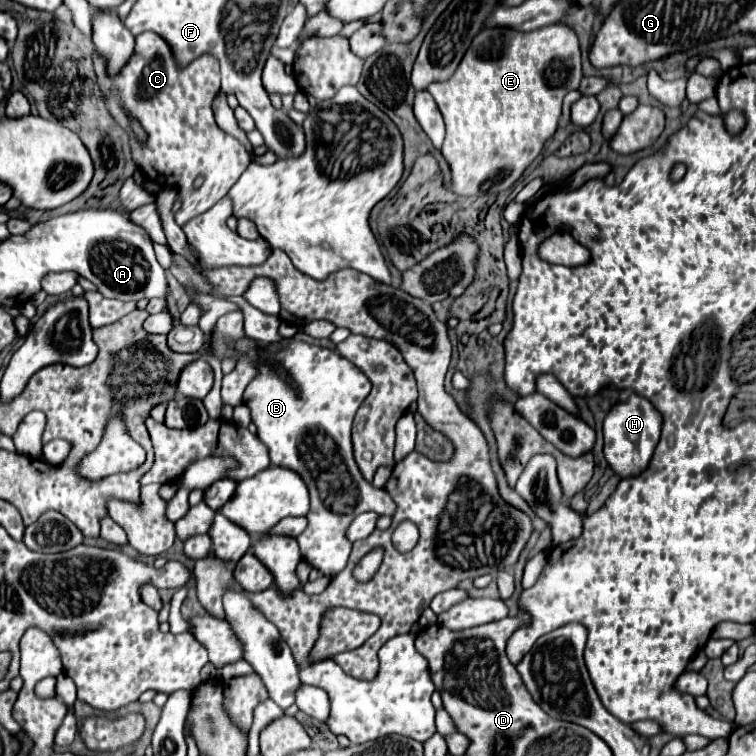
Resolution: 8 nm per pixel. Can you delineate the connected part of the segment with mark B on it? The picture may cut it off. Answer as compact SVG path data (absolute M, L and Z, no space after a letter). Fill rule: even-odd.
M282 339L274 353L268 347L260 347L256 349L256 355L258 355L258 361L256 361L258 373L244 391L244 405L252 413L252 421L258 427L258 437L270 451L272 465L296 471L306 483L310 491L310 511L306 515L308 527L298 537L300 551L302 551L302 557L312 567L316 567L328 579L332 579L348 563L352 543L346 539L346 529L354 521L354 517L366 511L374 511L378 515L392 515L396 509L392 497L384 489L376 489L362 477L362 473L356 467L354 455L352 455L352 441L350 441L352 421L354 421L358 407L368 397L372 383L360 373L356 365L346 361L336 351L320 347L320 345L310 345L300 339ZM274 363L278 363L280 369L284 369L286 375L298 385L296 389L290 387L290 383L282 375L276 373L276 369L272 367Z

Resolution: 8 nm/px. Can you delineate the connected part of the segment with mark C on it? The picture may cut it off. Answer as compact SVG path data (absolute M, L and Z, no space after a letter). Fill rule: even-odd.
M150 31L136 35L134 53L116 77L108 75L106 59L98 51L92 53L92 61L94 61L94 73L98 77L98 85L102 89L106 107L108 107L110 115L114 117L114 121L126 133L130 133L130 119L136 119L140 123L140 127L146 131L146 141L134 149L132 159L134 159L136 167L142 169L144 177L150 181L156 181L156 183L168 185L168 187L178 187L182 209L174 215L176 223L184 225L190 219L198 217L200 213L208 211L216 201L220 201L230 191L230 187L238 181L238 177L246 171L246 167L250 165L250 155L238 139L224 133L214 121L212 101L214 101L216 93L220 91L218 61L212 55L202 55L196 61L192 61L186 69L180 69L176 65L176 59L174 59L168 43L162 41L160 35L150 33ZM198 175L204 177L204 183L202 183L202 187L194 189L192 183Z

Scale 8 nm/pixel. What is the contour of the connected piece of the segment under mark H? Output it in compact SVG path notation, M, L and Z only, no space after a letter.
M632 393L626 401L616 403L604 419L604 457L614 473L618 473L620 477L634 477L642 473L648 467L652 453L658 445L660 429L662 415L648 399Z

